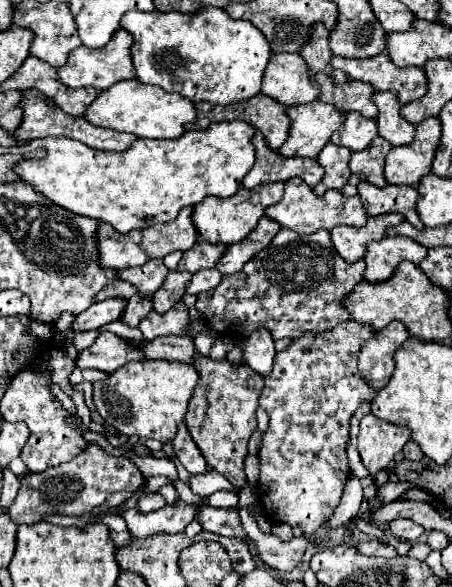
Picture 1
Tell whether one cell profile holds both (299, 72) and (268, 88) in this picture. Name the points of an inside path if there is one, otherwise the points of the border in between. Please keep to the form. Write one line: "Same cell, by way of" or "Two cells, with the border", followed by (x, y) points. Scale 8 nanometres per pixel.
Same cell, by way of (283, 82)

